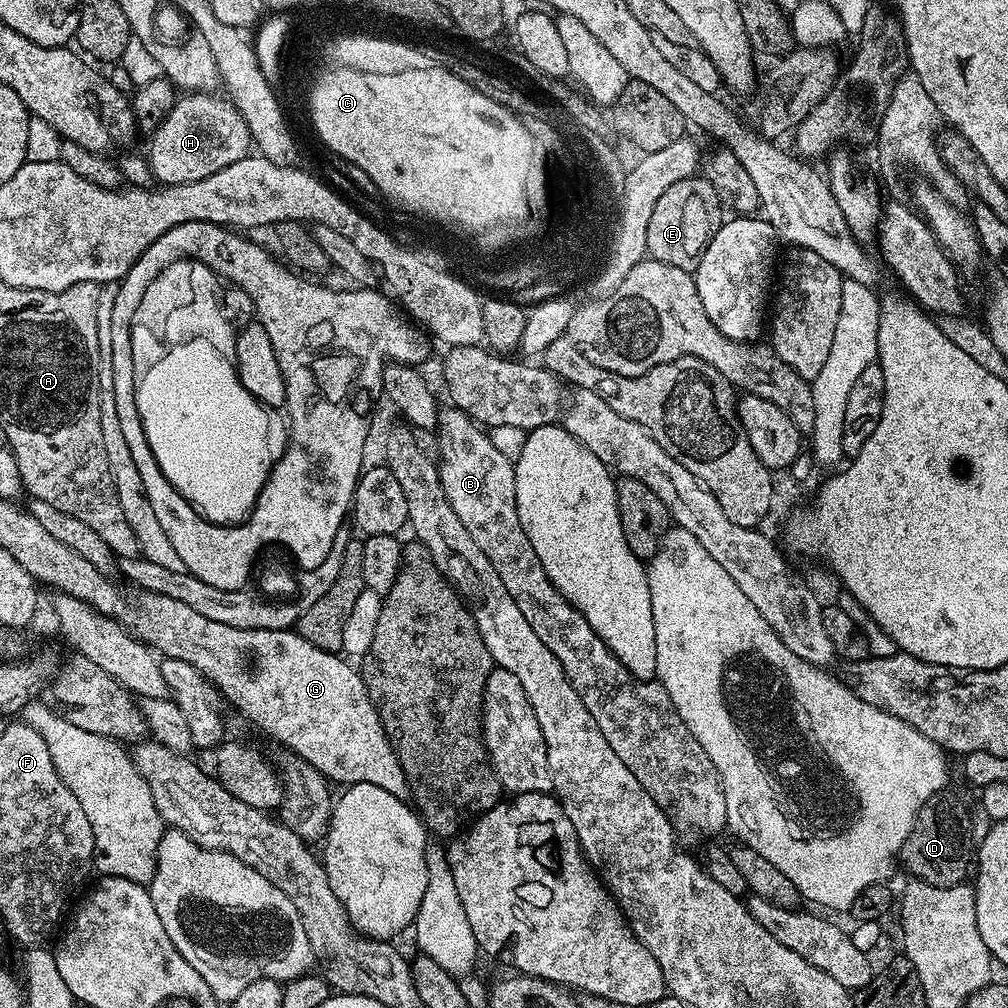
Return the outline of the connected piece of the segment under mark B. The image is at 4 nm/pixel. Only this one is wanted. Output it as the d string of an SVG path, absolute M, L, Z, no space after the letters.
M441 407L438 435L440 481L454 514L462 518L470 538L478 542L482 554L490 558L490 566L498 570L502 586L510 590L510 598L518 602L518 610L522 610L534 634L558 658L570 686L578 690L582 706L590 710L602 738L610 742L610 750L626 762L626 770L642 782L646 794L668 813L673 825L696 836L716 836L725 831L728 819L718 770L714 770L714 762L706 758L694 734L686 730L686 722L674 710L670 694L659 680L639 680L630 674L542 570L542 562L538 562L538 554L534 554L534 546L530 546L530 538L518 522L513 461L495 449L487 431L461 408Z

